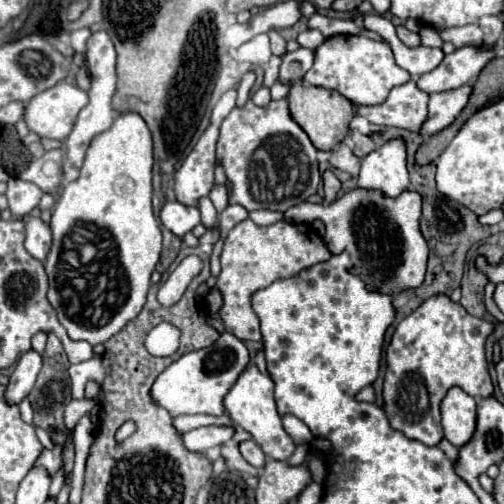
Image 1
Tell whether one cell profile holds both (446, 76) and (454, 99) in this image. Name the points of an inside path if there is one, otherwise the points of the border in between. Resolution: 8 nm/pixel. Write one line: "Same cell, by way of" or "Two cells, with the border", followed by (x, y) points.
Two cells, with the border (429, 95), (433, 95), (434, 93), (448, 92), (449, 90), (460, 88), (461, 86), (472, 85)

